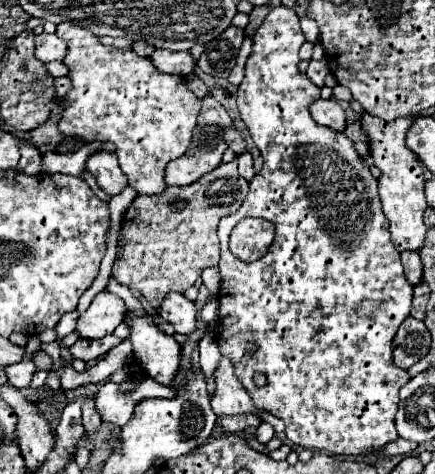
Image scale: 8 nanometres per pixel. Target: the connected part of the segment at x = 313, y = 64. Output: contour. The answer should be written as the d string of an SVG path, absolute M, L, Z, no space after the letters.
M310 60L310 66L308 66L308 70L306 70L308 78L310 78L318 88L324 86L324 76L326 76L328 72L330 72L330 68L328 68L326 60Z

